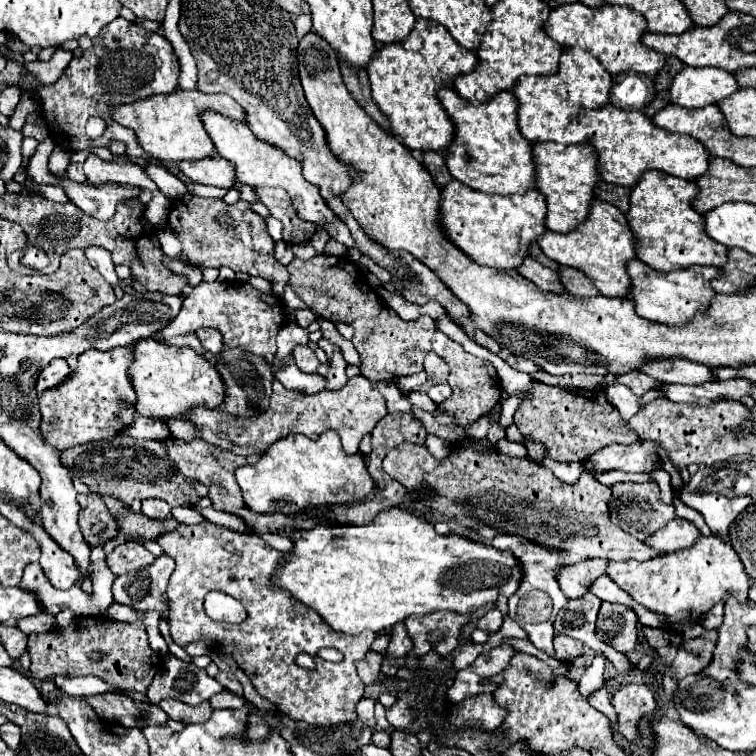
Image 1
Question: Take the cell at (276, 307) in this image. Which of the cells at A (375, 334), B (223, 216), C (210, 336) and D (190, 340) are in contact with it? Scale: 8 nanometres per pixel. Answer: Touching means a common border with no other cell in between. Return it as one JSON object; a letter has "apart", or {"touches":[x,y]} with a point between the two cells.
{"A":"apart","B":{"touches":[276,296]},"C":{"touches":[215,329]},"D":{"touches":[177,335]}}

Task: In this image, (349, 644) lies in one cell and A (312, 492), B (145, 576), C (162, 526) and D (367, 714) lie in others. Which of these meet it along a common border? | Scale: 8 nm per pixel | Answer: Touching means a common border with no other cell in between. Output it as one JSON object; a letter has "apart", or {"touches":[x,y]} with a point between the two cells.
{"A":"apart","B":{"touches":[167,584]},"C":{"touches":[168,532]},"D":{"touches":[355,707]}}

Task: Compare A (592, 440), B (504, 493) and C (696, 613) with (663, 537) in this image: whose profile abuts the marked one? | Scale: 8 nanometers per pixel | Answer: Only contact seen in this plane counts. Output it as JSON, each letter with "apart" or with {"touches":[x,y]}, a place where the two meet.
{"A":"apart","B":{"touches":[651,547]},"C":{"touches":[682,549]}}

